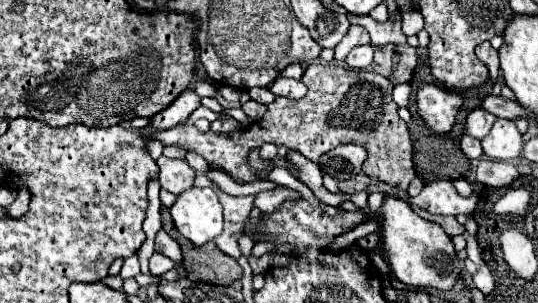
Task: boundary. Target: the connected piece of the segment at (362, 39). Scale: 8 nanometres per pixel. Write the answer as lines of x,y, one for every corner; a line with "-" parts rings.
350,25
348,35
344,35
344,39
336,45
336,61
344,61
346,55
356,47
356,45
366,45
370,43
370,35
364,27
360,25

